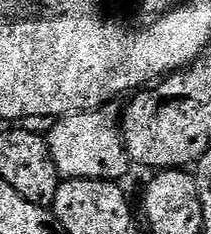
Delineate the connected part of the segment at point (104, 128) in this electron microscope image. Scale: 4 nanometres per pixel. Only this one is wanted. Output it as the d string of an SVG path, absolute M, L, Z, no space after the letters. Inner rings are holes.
M102 108L84 114L67 114L52 123L53 131L48 131L47 141L62 179L90 178L117 182L131 170L129 153L125 151L125 142L121 139L118 115L113 115L111 111Z

